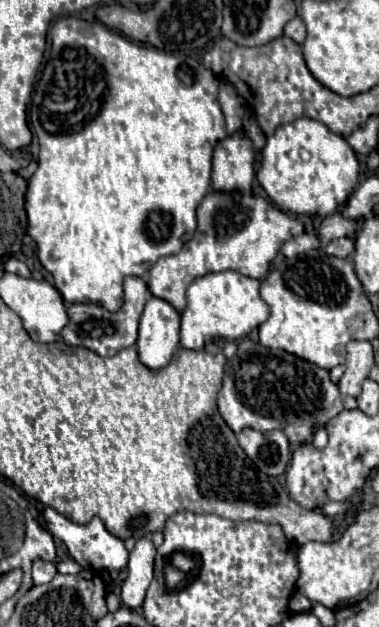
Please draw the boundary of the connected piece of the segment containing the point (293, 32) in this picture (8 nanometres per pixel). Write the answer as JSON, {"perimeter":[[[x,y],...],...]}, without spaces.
{"perimeter":[[[294,16],[294,18],[286,24],[284,34],[286,34],[288,38],[292,38],[294,42],[302,44],[302,42],[304,42],[304,38],[306,38],[306,26],[304,26],[302,18],[300,18],[300,16]]]}

